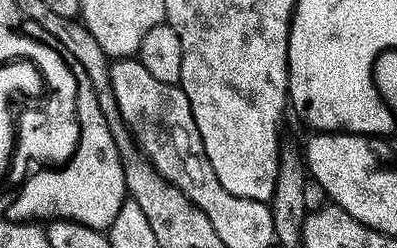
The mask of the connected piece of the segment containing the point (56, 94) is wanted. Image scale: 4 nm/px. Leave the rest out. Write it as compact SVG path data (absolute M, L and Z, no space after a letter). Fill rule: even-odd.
M34 64L38 80L44 84L41 106L29 104L16 115L16 159L37 162L39 166L62 165L71 158L80 138L79 117L76 114L77 80L70 77L70 70L45 70Z

